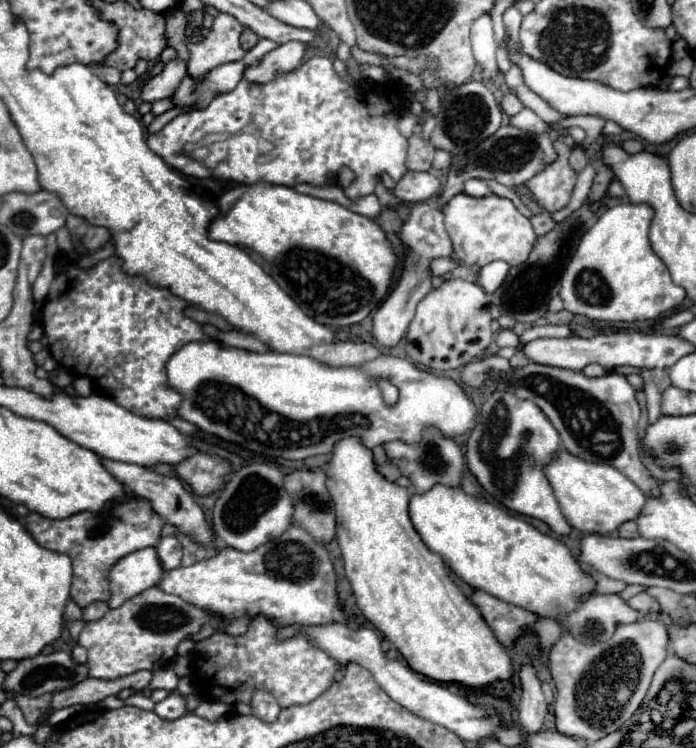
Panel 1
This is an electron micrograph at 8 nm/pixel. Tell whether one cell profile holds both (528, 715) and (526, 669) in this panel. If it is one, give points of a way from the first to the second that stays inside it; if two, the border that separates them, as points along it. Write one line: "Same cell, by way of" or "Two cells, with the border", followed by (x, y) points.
Same cell, by way of (532, 692)

